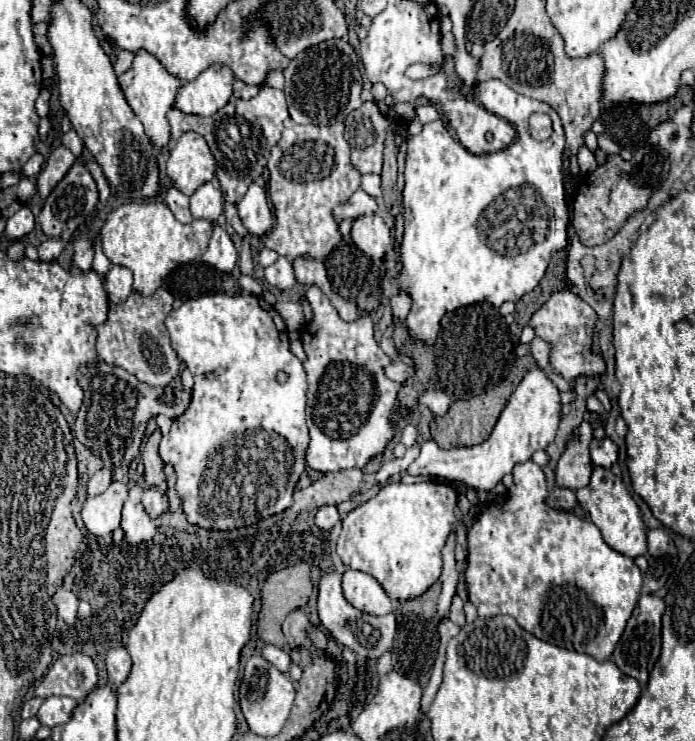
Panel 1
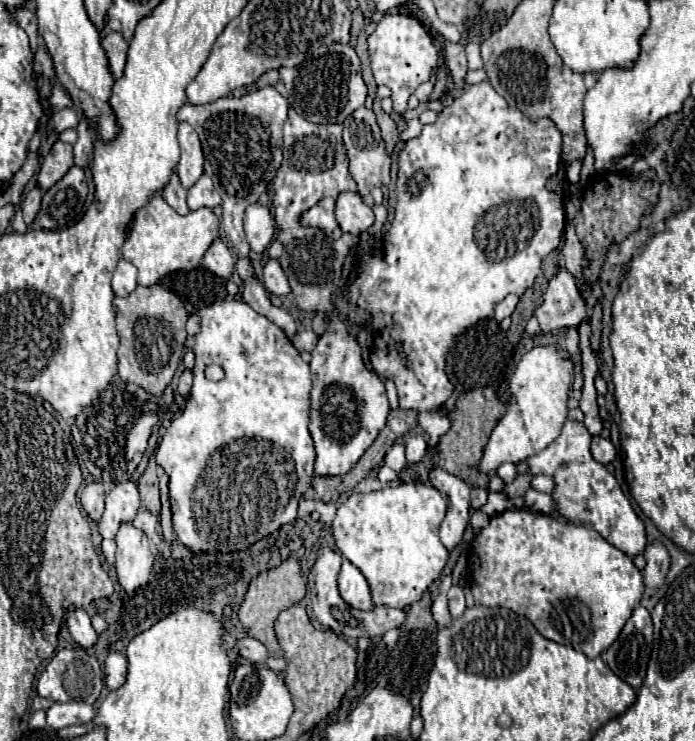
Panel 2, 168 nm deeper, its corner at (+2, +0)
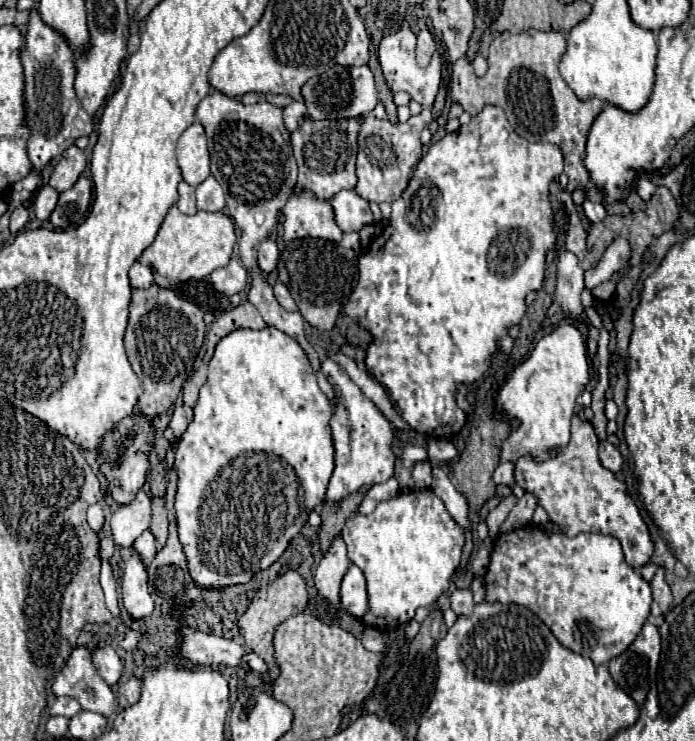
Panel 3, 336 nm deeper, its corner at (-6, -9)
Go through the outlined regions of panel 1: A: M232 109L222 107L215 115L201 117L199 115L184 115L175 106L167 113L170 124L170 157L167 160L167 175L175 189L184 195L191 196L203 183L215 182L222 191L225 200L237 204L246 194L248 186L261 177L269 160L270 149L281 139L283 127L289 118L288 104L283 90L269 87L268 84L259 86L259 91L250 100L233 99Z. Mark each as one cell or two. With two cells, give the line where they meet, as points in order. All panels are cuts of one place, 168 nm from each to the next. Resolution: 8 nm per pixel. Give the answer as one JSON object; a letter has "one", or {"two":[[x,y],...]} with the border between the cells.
{"A":{"two":[[169,145],[184,132],[197,132],[205,140],[215,159],[215,181]]}}

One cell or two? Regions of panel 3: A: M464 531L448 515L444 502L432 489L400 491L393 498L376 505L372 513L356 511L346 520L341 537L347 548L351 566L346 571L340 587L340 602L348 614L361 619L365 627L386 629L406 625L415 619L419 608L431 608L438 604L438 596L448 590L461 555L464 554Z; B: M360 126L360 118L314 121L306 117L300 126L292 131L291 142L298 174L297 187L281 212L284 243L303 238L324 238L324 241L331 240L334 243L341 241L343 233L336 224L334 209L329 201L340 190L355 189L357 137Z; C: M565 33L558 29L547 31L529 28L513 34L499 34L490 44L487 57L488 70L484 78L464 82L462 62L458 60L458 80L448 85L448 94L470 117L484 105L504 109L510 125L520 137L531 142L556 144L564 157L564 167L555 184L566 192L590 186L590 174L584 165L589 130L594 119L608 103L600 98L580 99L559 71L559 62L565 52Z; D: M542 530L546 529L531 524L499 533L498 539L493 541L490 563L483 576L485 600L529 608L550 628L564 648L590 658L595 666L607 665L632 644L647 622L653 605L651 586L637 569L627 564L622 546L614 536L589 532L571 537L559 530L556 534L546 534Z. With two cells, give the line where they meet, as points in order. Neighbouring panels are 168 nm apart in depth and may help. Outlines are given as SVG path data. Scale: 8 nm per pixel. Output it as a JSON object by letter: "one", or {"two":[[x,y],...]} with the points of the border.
{"A":{"two":[[351,563],[361,571],[366,581],[368,610],[361,619]]},"B":{"two":[[294,192],[300,190],[309,191],[317,198],[328,201]]},"C":"one","D":"one"}

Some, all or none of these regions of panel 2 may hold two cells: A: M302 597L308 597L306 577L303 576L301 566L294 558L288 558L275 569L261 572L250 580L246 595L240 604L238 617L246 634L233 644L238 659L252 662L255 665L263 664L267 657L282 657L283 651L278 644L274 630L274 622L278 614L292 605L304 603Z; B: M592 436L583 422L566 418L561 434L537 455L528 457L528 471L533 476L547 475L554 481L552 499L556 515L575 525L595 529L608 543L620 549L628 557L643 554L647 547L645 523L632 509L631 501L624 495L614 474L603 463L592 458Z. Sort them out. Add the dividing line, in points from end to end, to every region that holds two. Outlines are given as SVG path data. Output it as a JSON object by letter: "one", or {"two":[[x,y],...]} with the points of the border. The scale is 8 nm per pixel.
{"A":{"two":[[246,634],[255,638],[269,655]]},"B":"one"}

